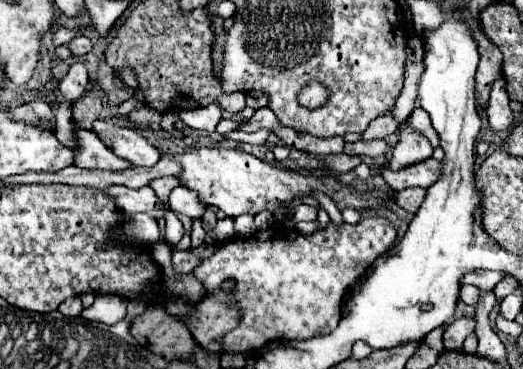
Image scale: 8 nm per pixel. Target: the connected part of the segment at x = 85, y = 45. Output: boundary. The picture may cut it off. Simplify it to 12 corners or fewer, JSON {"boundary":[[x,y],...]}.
{"boundary":[[77,35],[67,43],[75,57],[89,53],[93,43]]}

